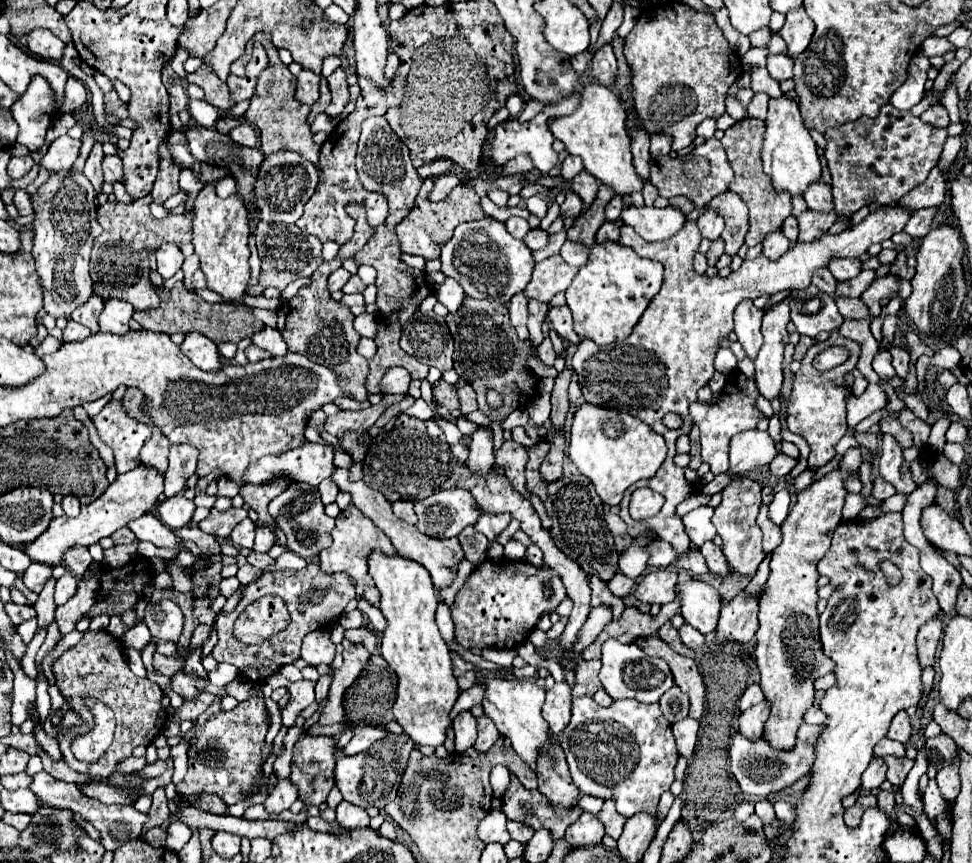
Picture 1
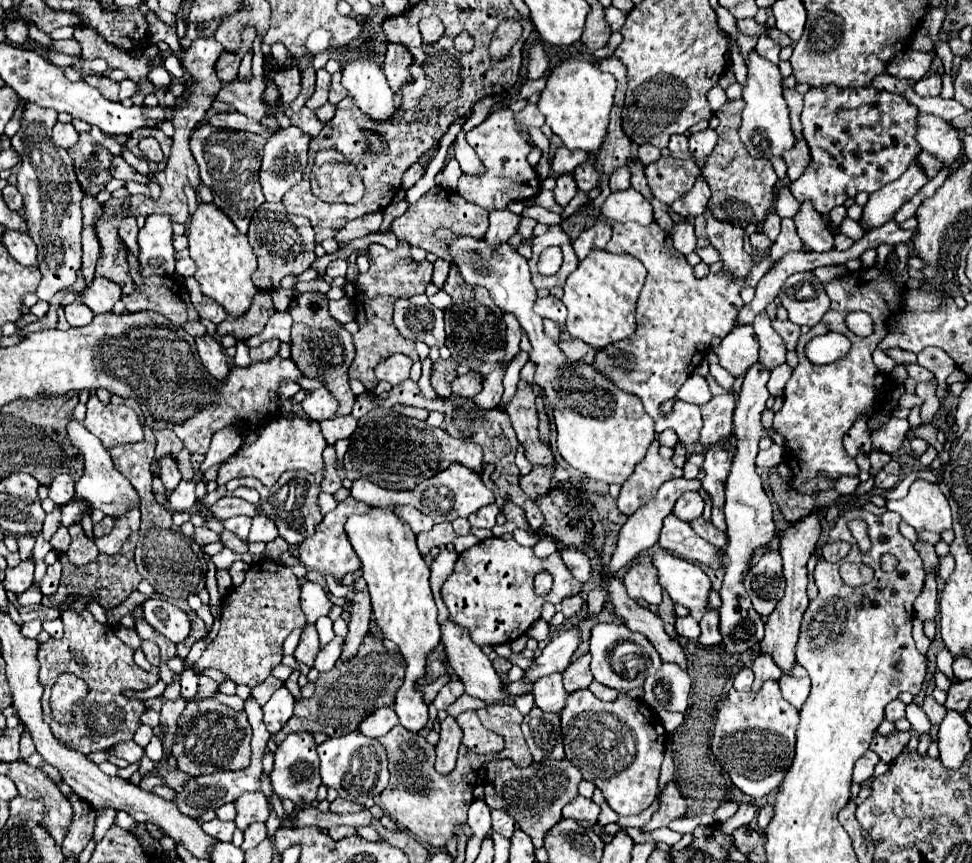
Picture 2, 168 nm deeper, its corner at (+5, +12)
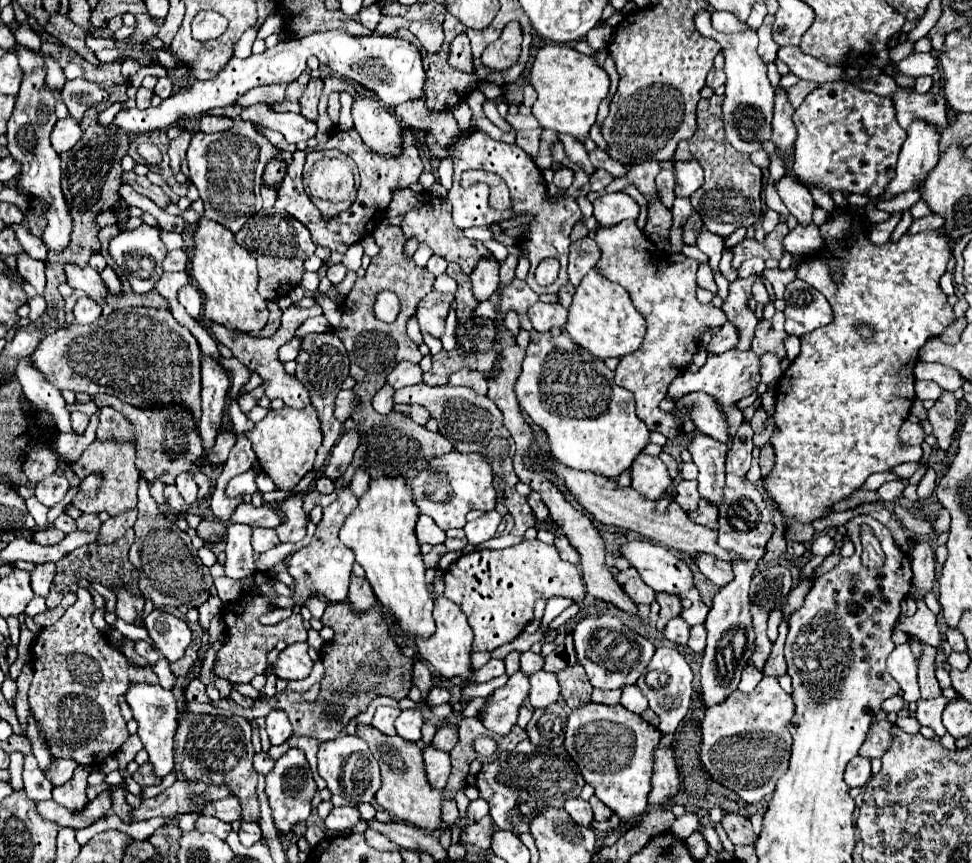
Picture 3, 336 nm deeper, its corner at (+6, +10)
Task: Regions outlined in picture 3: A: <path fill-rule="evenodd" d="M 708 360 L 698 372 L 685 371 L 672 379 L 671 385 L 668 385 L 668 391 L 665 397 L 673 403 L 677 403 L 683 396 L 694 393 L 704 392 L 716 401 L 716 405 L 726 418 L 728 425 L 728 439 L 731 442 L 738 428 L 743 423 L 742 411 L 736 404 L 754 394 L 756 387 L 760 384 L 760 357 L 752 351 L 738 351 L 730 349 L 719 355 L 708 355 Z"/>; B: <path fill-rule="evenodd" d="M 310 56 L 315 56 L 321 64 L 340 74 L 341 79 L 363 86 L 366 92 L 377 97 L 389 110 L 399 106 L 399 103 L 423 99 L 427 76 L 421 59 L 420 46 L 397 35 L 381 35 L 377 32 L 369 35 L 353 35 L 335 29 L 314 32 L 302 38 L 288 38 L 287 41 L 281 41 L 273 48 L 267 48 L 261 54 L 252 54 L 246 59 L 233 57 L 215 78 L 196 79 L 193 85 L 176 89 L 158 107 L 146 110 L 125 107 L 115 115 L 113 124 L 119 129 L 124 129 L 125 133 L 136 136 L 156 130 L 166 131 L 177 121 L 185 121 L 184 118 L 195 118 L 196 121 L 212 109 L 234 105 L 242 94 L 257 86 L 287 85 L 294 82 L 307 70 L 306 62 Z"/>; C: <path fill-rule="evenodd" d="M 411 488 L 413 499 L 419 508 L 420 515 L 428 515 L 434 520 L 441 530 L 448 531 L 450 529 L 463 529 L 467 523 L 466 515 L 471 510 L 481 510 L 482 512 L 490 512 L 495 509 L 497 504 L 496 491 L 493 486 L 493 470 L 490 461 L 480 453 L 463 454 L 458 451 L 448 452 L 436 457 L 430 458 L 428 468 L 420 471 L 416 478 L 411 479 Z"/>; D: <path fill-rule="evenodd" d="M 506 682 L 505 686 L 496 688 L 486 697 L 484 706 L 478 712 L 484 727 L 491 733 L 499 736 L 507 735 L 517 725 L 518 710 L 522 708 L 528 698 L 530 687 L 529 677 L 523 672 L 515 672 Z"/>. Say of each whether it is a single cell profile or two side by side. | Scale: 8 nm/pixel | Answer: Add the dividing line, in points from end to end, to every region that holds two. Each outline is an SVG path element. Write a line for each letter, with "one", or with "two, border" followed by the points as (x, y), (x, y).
A: one
B: one
C: one
D: one

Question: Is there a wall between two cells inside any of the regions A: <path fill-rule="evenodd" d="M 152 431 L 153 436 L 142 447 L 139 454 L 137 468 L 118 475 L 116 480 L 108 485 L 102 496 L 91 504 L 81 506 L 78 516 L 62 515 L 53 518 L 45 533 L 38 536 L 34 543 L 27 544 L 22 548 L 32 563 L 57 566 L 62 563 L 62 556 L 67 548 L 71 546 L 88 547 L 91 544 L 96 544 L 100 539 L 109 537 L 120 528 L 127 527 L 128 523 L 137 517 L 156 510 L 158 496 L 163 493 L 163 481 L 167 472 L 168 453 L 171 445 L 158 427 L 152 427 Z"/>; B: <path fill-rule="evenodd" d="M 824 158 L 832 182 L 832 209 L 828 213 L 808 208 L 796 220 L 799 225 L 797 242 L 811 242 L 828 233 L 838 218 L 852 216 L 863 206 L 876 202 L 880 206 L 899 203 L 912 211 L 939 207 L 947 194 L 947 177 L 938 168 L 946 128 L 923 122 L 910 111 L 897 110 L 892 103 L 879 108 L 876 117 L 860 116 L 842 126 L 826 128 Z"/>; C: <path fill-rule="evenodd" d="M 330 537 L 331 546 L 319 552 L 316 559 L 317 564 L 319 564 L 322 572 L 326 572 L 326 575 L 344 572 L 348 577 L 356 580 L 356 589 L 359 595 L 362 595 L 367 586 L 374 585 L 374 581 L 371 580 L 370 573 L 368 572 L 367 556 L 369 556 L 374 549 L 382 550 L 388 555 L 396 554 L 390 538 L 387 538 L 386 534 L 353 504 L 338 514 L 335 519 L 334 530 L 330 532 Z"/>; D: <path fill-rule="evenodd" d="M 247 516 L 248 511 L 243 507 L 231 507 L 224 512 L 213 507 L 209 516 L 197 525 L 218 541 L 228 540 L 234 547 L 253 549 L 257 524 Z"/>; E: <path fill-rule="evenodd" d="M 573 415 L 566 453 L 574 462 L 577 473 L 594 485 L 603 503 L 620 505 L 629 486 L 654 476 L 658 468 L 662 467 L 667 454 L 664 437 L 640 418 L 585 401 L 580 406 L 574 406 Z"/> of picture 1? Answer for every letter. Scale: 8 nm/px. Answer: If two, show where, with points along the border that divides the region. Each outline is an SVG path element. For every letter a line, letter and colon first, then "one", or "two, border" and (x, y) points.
A: two, border (139, 465), (152, 467), (159, 474), (163, 475)
B: two, border (937, 165), (921, 183), (910, 189), (899, 202)
C: one
D: two, border (246, 518), (242, 519), (231, 530), (228, 539)
E: one

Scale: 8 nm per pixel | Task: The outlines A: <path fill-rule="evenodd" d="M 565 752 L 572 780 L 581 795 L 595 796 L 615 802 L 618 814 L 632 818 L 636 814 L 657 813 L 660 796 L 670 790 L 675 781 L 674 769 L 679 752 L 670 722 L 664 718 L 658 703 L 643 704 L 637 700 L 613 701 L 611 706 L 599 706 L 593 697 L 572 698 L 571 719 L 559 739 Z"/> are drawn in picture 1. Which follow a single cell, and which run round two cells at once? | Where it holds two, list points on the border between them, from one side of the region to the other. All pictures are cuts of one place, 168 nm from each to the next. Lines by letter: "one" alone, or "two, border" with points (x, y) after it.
A: one

